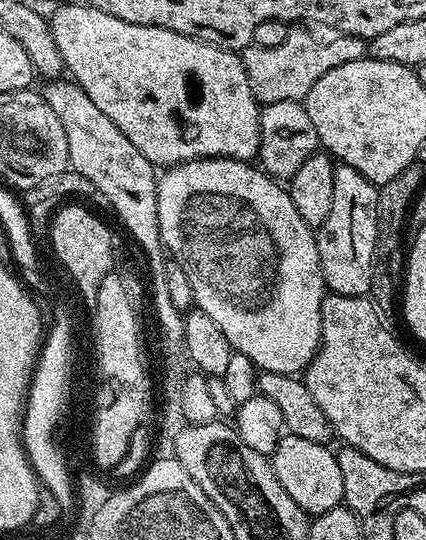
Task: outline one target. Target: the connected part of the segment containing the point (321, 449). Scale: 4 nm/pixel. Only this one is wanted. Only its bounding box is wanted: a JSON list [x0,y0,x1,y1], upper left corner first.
[270,434,344,517]

